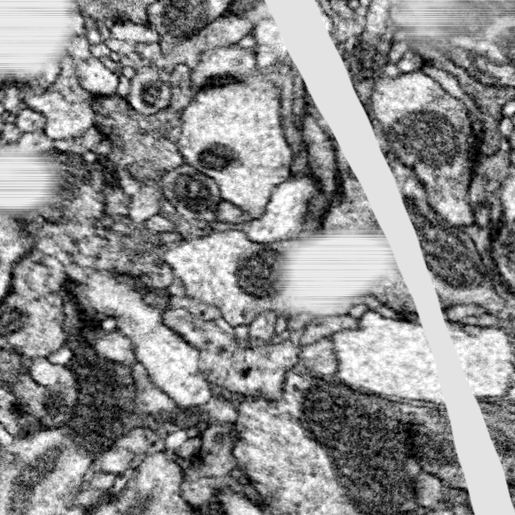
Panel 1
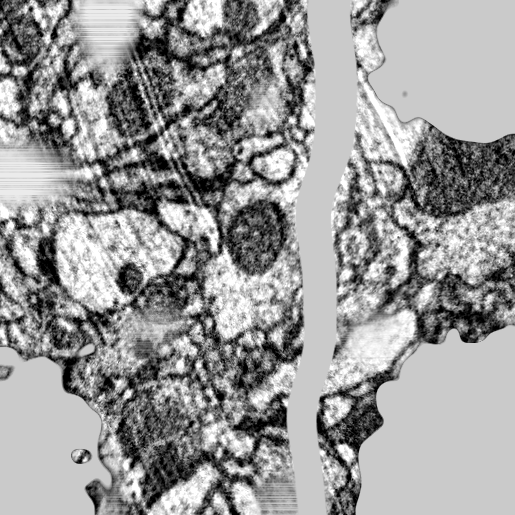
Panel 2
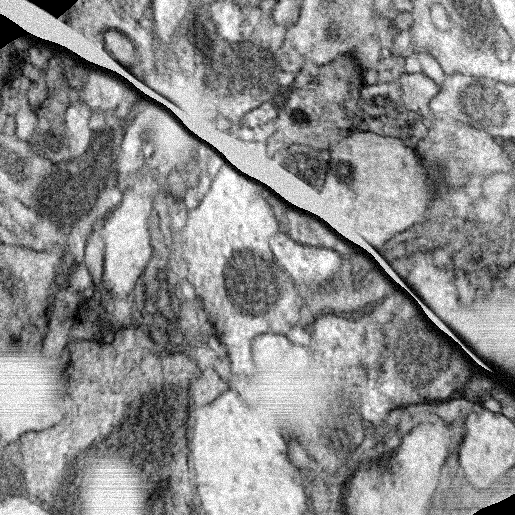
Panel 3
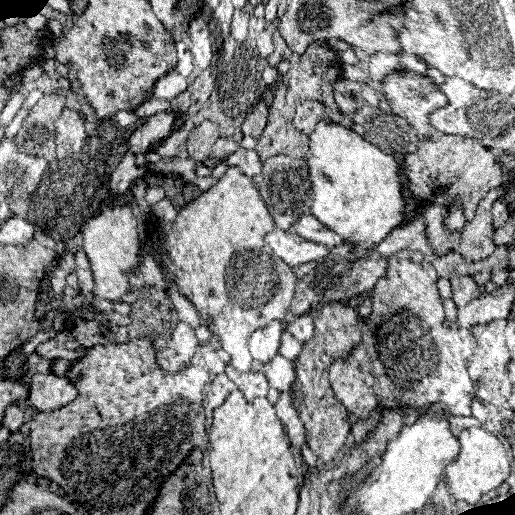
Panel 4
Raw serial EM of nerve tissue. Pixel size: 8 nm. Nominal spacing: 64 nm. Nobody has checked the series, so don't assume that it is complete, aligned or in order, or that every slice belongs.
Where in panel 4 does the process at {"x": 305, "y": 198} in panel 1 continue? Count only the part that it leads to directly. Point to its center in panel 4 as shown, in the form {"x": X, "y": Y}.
{"x": 295, "y": 252}

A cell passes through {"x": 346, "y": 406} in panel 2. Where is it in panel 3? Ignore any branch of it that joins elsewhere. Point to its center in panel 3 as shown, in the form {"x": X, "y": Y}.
{"x": 132, "y": 158}

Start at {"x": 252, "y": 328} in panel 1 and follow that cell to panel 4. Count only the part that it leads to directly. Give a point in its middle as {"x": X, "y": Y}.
{"x": 176, "y": 357}

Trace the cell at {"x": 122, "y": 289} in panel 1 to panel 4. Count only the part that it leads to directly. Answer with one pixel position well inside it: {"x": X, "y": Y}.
{"x": 110, "y": 243}

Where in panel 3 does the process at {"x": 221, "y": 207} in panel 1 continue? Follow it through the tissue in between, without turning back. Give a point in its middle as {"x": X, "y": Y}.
{"x": 294, "y": 224}

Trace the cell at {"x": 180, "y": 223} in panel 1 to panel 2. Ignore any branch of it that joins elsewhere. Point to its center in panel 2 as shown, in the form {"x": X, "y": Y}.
{"x": 88, "y": 375}

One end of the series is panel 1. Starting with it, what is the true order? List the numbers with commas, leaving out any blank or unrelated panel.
1, 2, 3, 4

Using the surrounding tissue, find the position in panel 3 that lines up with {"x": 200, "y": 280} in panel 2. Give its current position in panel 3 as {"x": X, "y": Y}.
{"x": 270, "y": 211}

